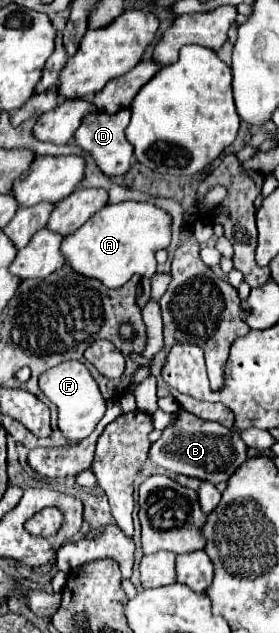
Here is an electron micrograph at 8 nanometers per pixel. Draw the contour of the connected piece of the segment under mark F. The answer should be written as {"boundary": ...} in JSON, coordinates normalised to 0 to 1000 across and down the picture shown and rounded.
{"boundary":[[[283,569],[222,572],[147,591],[136,605],[154,622],[211,645],[211,679],[247,695],[297,695],[341,679],[348,667],[376,654],[384,632],[362,626],[341,600],[326,597],[319,585],[297,573]]]}

